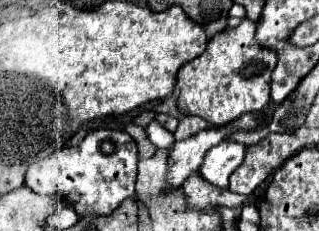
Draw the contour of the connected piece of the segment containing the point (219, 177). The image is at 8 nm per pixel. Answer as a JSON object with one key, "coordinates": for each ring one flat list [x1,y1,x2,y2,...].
{"coordinates":[[221,142,213,146,199,166,201,178,221,190,229,188,229,176,243,162,245,150,247,146,237,142]]}

